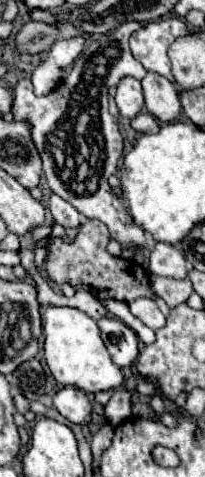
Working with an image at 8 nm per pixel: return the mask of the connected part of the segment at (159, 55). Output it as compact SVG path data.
M169 17L147 23L135 35L131 35L129 45L133 57L147 71L155 71L171 81L173 75L171 75L171 61L167 57L167 49L173 43L173 39L181 35L187 35L187 25L179 17Z

